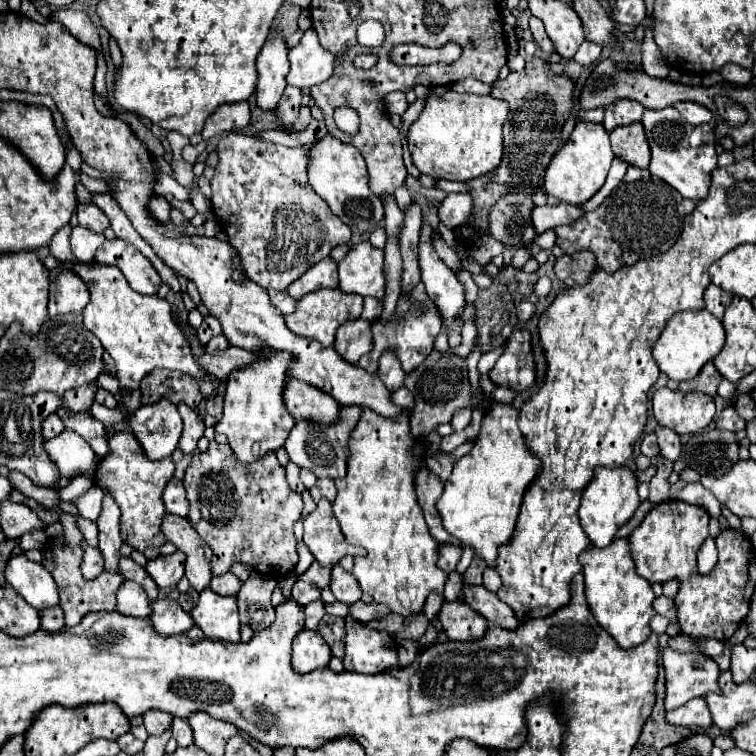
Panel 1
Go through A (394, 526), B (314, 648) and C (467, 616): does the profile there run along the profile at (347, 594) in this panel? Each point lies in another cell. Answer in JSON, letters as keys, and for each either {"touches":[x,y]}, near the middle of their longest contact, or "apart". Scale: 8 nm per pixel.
{"A":{"touches":[357,581]},"B":"apart","C":"apart"}

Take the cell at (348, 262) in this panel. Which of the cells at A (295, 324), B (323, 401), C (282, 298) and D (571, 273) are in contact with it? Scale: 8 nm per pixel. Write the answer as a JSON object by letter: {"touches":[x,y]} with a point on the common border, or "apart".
{"A":{"touches":[350,292]},"B":"apart","C":"apart","D":"apart"}

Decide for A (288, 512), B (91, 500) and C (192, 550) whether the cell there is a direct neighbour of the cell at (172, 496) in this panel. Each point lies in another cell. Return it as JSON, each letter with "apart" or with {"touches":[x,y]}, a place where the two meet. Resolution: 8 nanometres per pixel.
{"A":{"touches":[186,498]},"B":"apart","C":{"touches":[176,515]}}

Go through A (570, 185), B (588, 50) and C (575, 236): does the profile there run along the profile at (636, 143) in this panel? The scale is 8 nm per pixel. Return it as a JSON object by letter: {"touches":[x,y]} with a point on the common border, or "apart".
{"A":{"touches":[610,145]},"B":"apart","C":{"touches":[638,167]}}

